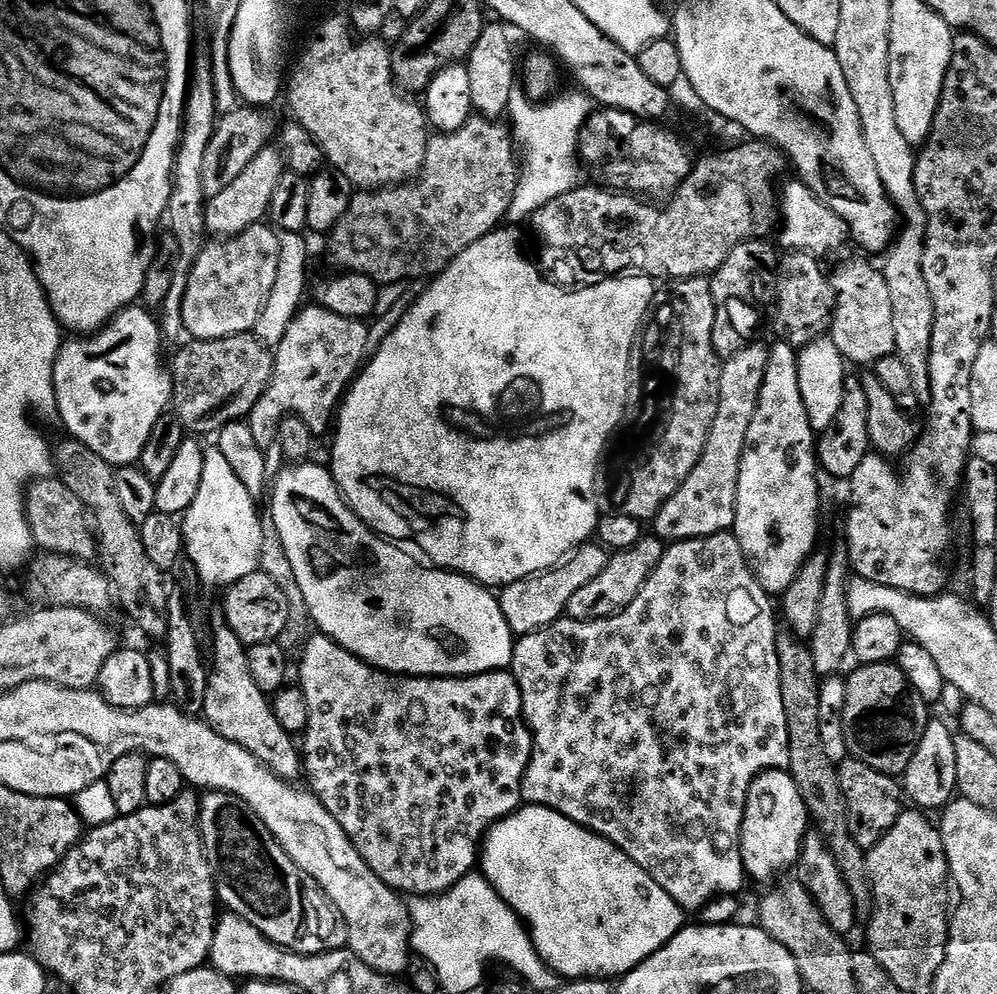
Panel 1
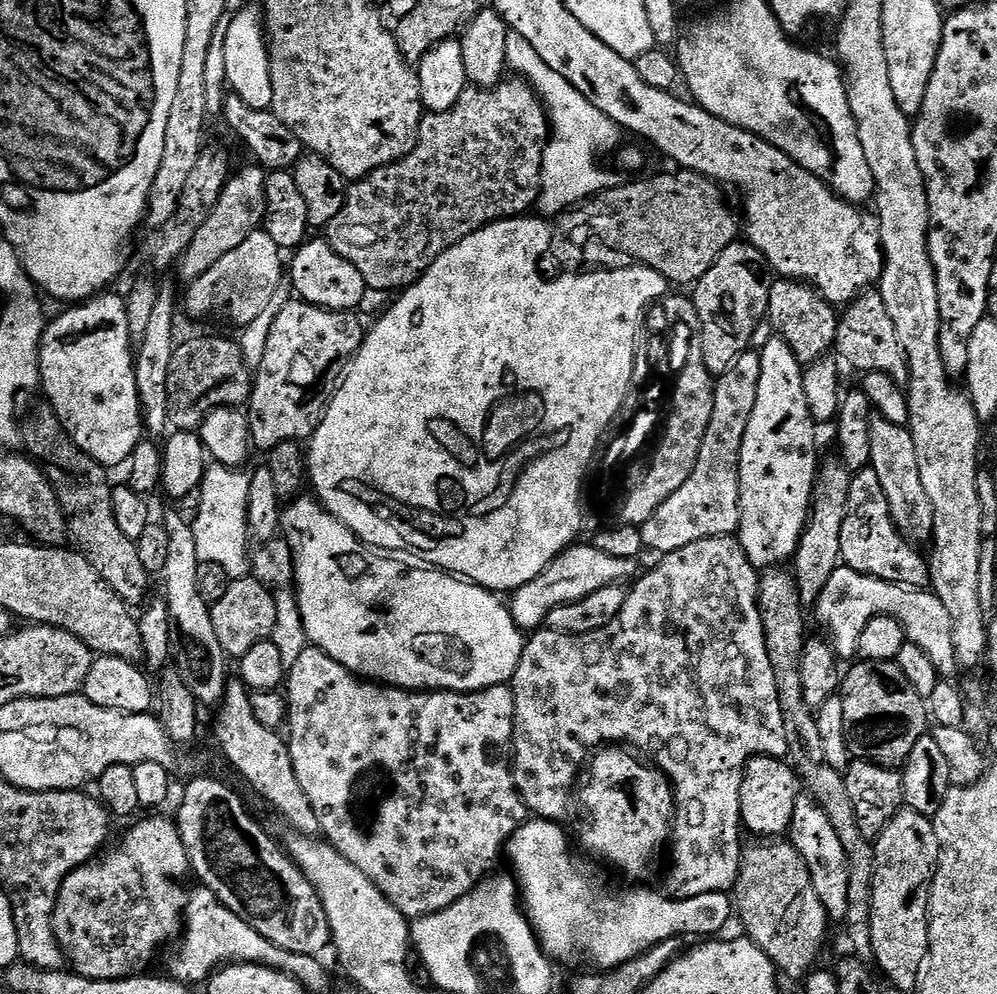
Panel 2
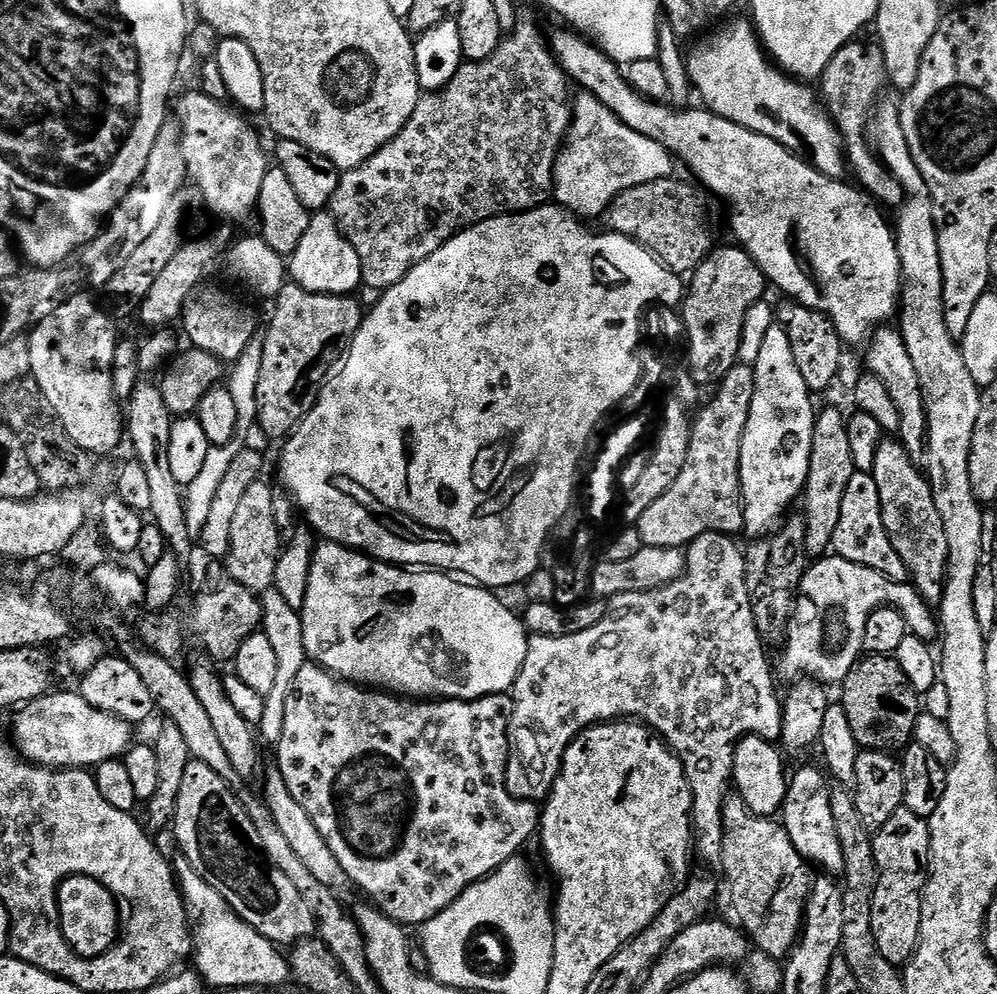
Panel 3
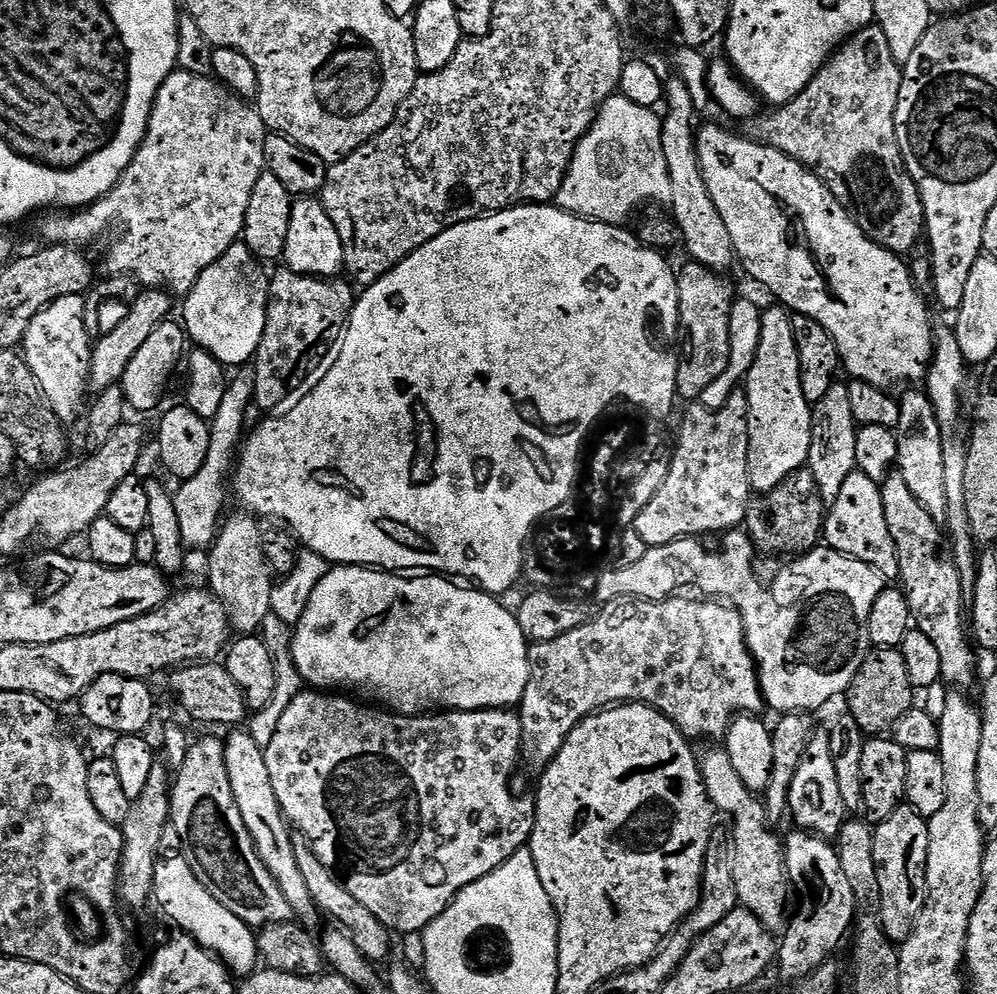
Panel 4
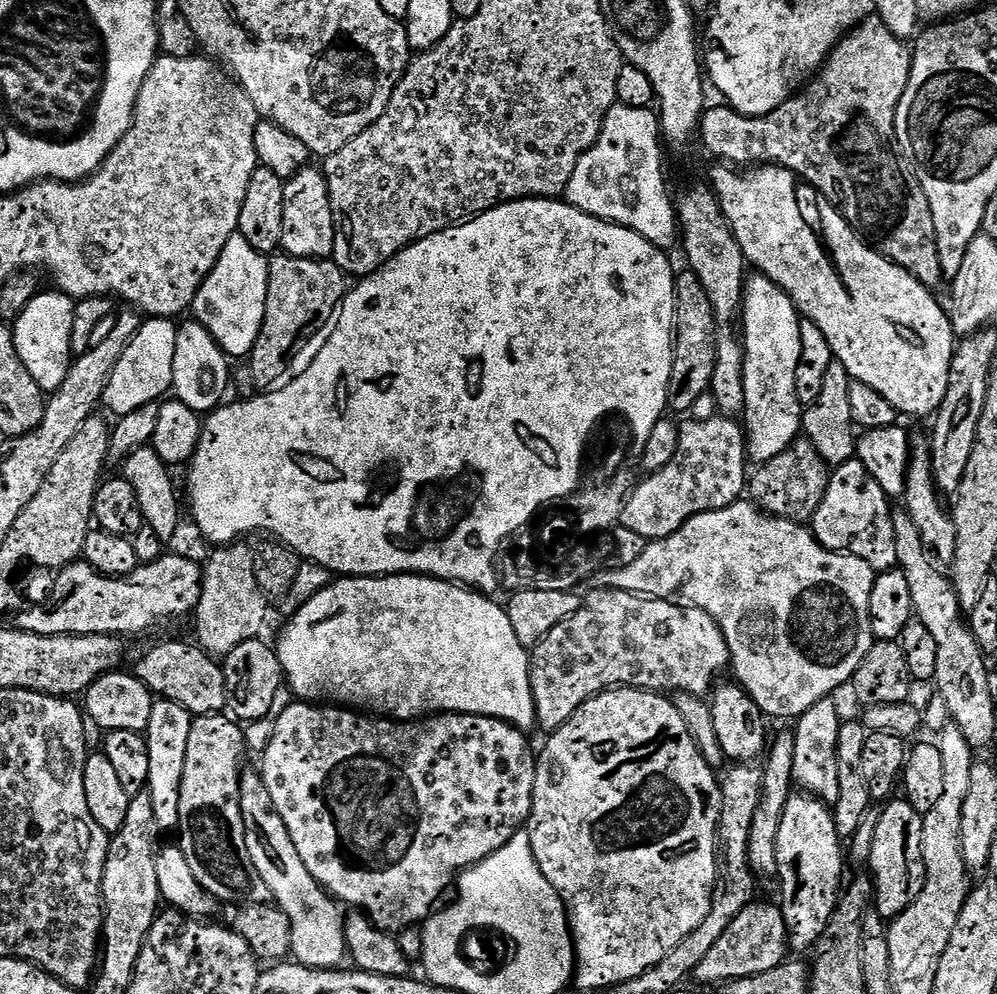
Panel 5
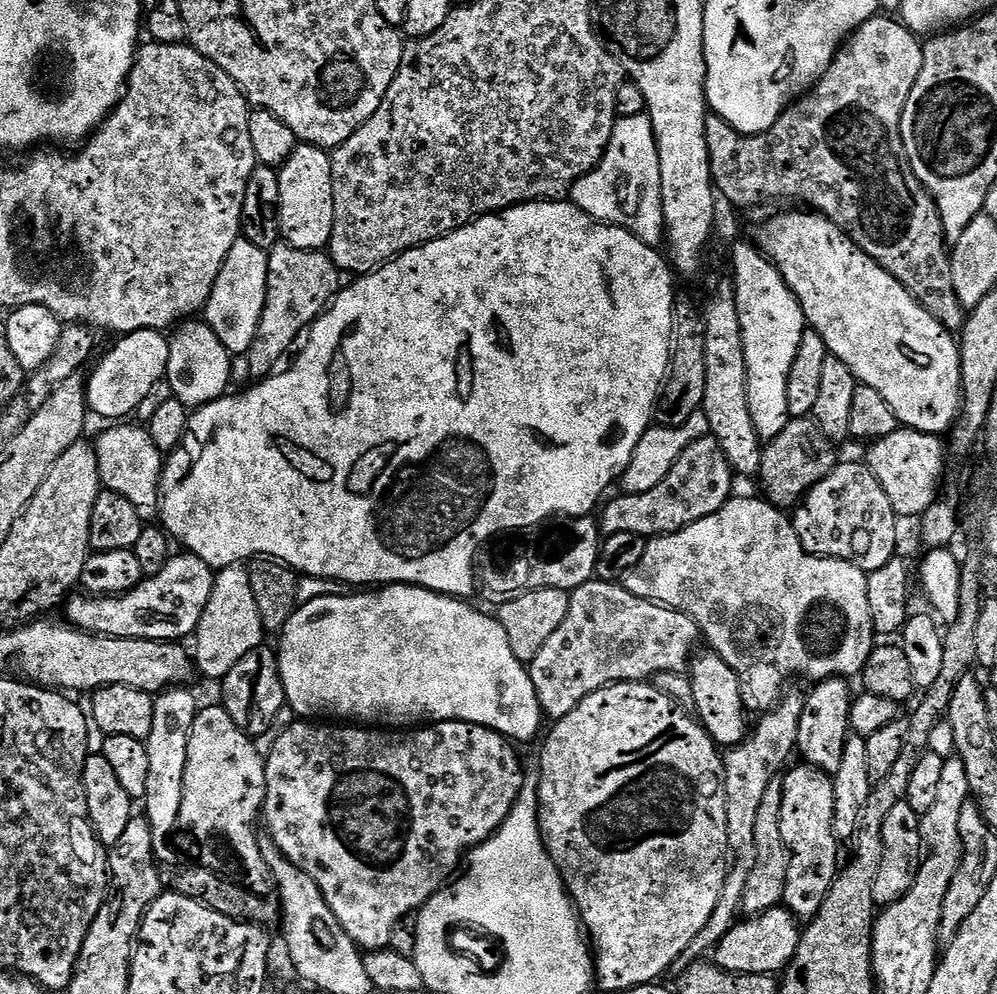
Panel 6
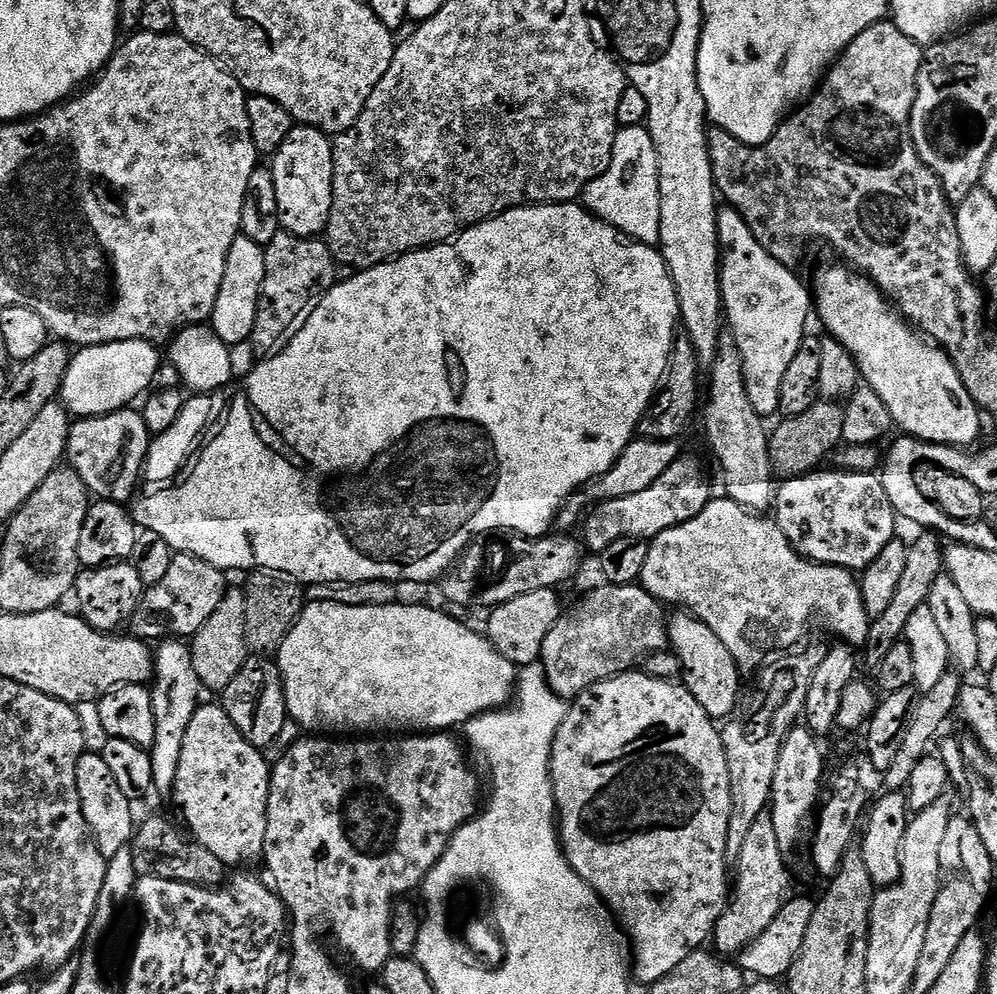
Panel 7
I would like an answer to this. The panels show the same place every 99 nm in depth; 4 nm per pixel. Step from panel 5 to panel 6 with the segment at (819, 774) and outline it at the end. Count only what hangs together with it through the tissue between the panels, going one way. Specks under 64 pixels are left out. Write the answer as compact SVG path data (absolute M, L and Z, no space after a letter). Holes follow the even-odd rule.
M831 676L829 680L813 683L812 693L804 696L804 709L798 722L796 747L803 763L812 764L818 770L835 774L842 762L842 750L850 735L850 710L854 691L843 676Z

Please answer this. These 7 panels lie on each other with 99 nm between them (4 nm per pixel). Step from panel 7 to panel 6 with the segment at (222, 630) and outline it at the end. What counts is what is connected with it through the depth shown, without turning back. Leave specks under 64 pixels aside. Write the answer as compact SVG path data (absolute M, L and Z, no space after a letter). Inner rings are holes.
M232 564L215 573L214 589L199 618L192 642L197 671L216 681L222 680L250 650L263 645L266 638L258 604L250 587L248 568Z

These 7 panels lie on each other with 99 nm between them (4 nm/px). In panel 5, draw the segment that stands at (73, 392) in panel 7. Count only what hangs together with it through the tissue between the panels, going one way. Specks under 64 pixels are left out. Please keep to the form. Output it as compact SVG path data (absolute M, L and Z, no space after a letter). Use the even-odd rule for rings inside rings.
M148 318L140 325L136 337L126 347L110 382L104 391L103 407L113 412L113 417L129 416L142 406L163 401L169 395L174 378L174 342L177 321L172 318Z

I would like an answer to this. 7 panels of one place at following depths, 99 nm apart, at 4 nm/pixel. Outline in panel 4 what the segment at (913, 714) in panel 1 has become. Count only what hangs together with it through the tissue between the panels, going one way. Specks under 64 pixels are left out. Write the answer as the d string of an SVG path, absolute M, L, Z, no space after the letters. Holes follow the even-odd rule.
M873 647L871 651L865 660L863 657L856 665L856 673L846 693L846 712L854 718L854 722L858 722L865 737L880 738L891 733L898 718L914 707L914 689L910 673L906 671L906 658L902 658L899 648Z

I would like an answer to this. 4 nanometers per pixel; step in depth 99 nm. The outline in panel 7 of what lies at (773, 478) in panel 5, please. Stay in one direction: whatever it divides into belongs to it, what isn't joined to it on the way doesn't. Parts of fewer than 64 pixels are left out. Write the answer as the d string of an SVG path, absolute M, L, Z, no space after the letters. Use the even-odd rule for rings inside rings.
M817 399L810 406L810 410L802 410L802 414L781 419L780 425L771 429L768 437L770 462L772 471L777 477L791 478L807 476L809 472L817 471L824 459L831 457L834 450L841 447L844 435L842 434L842 418L844 404L835 400Z

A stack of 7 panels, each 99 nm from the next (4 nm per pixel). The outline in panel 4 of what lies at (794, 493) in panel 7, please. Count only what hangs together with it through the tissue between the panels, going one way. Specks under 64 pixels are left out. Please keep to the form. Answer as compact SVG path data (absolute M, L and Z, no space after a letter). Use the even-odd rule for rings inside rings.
M859 470L846 478L838 498L834 498L834 502L827 509L823 539L827 547L833 548L835 552L841 552L843 556L854 558L858 562L866 562L885 581L895 581L900 575L894 538L890 538L890 529L886 527L886 510L882 510L880 485L874 482L874 478L866 478L866 474Z

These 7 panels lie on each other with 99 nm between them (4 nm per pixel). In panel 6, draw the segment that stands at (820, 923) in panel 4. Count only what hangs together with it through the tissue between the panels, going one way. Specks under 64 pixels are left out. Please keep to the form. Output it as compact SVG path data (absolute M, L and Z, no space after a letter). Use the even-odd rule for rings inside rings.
M793 763L782 776L782 842L788 851L788 873L782 904L793 912L797 920L807 922L816 917L818 910L822 910L822 902L826 902L826 894L830 894L830 886L838 871L838 841L832 831L832 776L818 770L812 764L796 763Z

